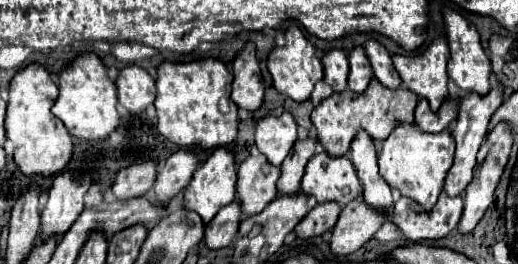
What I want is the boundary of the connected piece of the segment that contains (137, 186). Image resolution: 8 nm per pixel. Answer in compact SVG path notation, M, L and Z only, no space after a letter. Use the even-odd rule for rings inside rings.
M143 161L129 165L117 173L113 183L113 193L119 199L129 199L137 195L145 195L151 191L157 179L157 161Z

